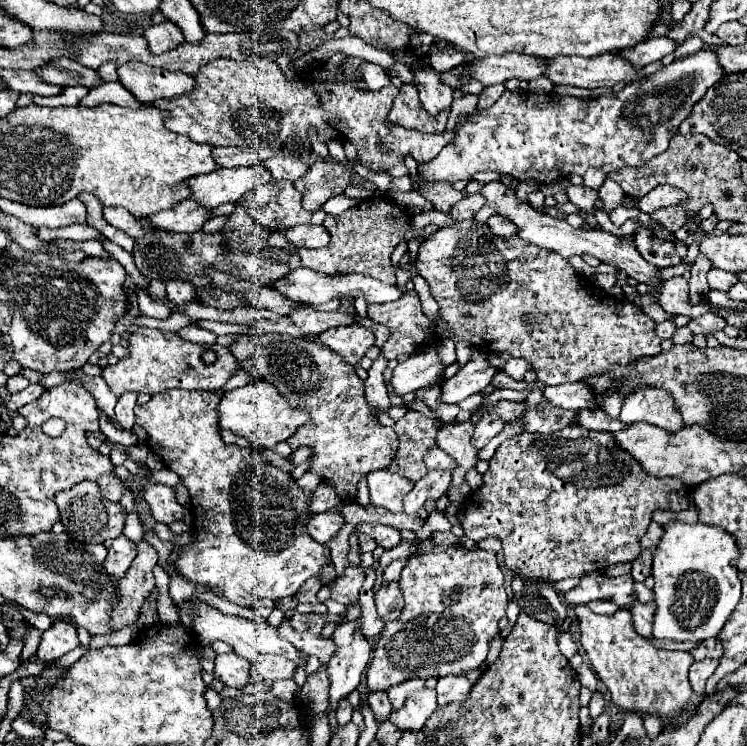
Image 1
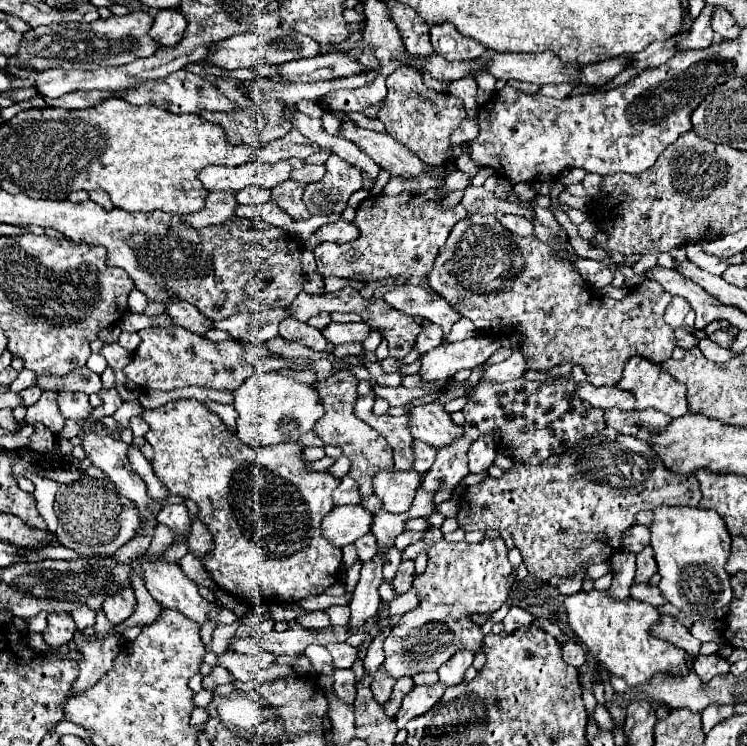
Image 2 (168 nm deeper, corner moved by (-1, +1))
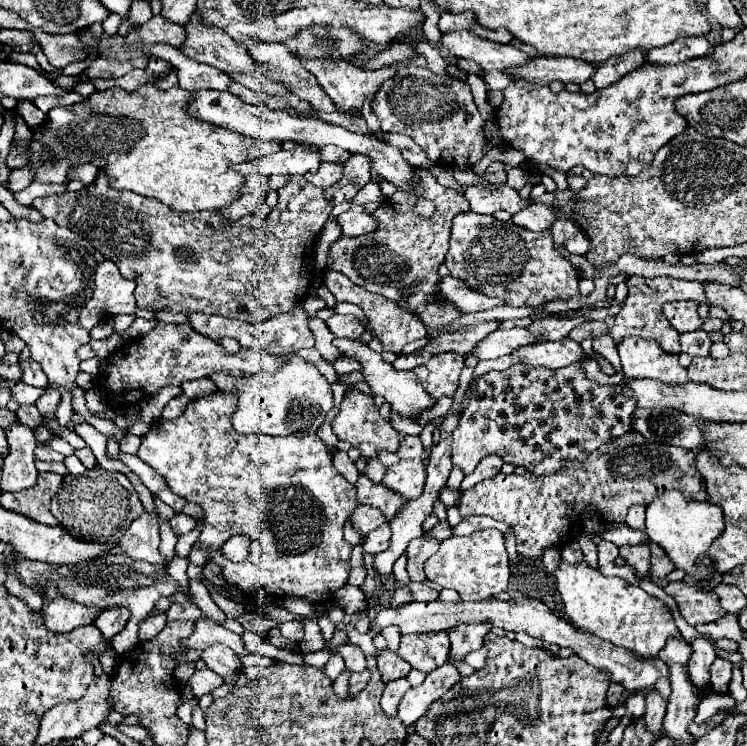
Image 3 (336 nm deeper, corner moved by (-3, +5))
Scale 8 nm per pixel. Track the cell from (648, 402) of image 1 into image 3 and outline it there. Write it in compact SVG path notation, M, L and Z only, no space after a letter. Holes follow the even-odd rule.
M627 337L617 347L623 375L627 379L655 379L667 385L679 385L687 379L687 369L677 361L677 355L667 355L655 341Z

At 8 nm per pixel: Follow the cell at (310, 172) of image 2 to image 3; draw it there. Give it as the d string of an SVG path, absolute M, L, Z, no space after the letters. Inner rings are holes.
M321 163L319 165L319 169L315 171L315 173L305 173L303 177L309 181L309 183L313 183L315 187L331 187L333 183L337 183L337 179L339 179L339 175L341 175L341 169L343 169L343 165L341 163Z

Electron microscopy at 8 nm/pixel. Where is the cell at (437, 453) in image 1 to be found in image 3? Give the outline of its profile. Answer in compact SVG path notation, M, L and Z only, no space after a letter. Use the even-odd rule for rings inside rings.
M407 435L403 441L401 441L401 447L397 451L397 455L401 459L425 459L425 447L421 443L421 439L417 435Z

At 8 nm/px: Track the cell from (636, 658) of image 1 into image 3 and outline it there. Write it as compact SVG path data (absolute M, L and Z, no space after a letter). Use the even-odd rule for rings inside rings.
M561 563L555 571L555 577L557 589L563 597L565 615L583 633L607 639L613 645L629 649L645 659L655 659L669 637L683 639L671 611L637 585L631 585L619 577L605 577L601 571L591 569L585 563Z

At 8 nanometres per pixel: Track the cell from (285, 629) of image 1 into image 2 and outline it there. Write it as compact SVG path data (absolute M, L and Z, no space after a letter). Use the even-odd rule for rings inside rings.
M333 643L327 647L329 647L329 653L333 655L333 665L341 667L341 669L351 669L353 661L359 657L357 649L347 643Z

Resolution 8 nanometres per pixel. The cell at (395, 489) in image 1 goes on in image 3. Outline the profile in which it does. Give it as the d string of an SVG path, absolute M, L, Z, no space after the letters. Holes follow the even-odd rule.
M401 459L399 463L387 467L387 473L383 477L383 485L407 501L415 499L423 491L425 483L425 463L419 459Z

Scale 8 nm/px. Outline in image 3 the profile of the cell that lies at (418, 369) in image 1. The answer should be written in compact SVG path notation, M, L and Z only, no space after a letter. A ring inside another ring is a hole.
M509 329L509 331L493 331L483 341L479 341L467 355L475 355L481 359L497 359L501 355L509 355L515 347L535 343L535 337L527 329Z

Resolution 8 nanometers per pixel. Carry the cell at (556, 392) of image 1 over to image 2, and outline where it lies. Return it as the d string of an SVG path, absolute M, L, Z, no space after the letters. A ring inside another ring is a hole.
M583 383L577 389L577 395L581 401L597 407L597 409L625 409L633 411L635 409L635 399L631 391L621 391L619 387L595 387L591 383Z

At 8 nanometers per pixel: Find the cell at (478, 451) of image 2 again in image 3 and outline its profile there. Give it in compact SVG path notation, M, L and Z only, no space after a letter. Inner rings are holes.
M497 453L483 457L483 459L479 461L479 465L475 467L475 471L469 473L469 475L465 475L465 479L463 479L463 483L461 483L461 489L465 491L465 489L473 487L475 483L479 483L479 481L483 481L483 479L487 479L487 477L497 475L499 469L501 469L501 465L503 465L503 459L501 459Z

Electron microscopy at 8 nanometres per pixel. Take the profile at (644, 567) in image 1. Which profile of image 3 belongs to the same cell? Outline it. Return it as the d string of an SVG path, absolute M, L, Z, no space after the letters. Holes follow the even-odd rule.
M649 543L649 549L651 549L651 559L649 559L651 569L649 569L649 577L651 577L651 581L659 581L669 571L673 571L675 567L671 567L671 559L667 559L665 551L659 549L655 543Z

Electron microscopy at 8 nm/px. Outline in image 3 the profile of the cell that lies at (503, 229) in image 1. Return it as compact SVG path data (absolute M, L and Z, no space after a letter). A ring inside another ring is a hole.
M531 205L531 207L525 207L521 209L519 213L515 213L511 217L511 221L523 229L529 229L529 231L543 231L543 229L549 229L549 225L553 223L555 215L553 215L553 209L547 207L547 205Z

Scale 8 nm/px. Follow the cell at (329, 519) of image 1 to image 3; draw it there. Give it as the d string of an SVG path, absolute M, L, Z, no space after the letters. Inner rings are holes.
M357 505L357 509L351 513L349 521L351 521L351 525L353 525L353 529L355 529L357 533L367 535L367 533L373 531L375 527L383 525L387 519L385 519L385 515L383 515L379 509L375 509L375 507Z

